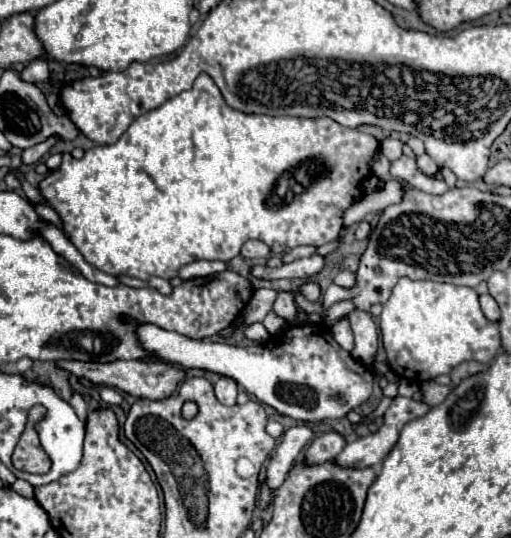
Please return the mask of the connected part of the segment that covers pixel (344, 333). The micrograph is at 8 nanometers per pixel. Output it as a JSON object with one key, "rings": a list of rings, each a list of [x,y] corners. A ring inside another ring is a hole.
{"rings":[[[339,320],[339,322],[331,328],[331,332],[333,332],[333,338],[337,340],[337,344],[341,344],[341,348],[345,348],[347,352],[353,350],[353,332],[351,332],[347,320]]]}

